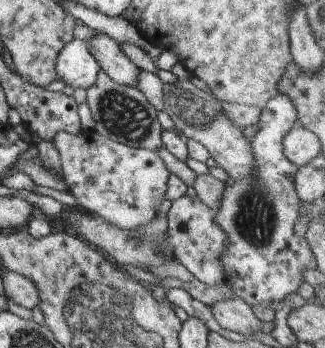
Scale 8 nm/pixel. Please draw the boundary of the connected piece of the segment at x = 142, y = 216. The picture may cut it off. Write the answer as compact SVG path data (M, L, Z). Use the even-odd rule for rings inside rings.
M93 130L88 132L87 138L80 133L59 132L51 142L60 161L60 179L84 212L123 231L147 225L155 219L165 199L169 175L157 152L108 140Z

